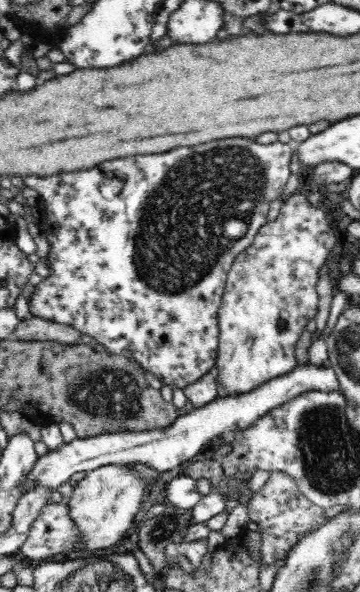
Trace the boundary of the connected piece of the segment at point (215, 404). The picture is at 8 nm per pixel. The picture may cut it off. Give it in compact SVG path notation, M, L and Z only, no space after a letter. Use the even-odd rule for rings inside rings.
M298 364L293 371L271 378L253 388L250 392L225 397L216 397L202 407L194 407L190 412L174 419L172 424L164 428L149 431L124 431L102 433L98 436L73 439L62 443L60 448L39 456L34 462L30 474L20 482L23 494L38 485L46 485L52 490L68 481L72 474L96 470L107 464L131 464L141 462L156 470L172 473L180 464L186 464L193 457L205 454L205 449L221 434L230 437L233 432L250 428L260 416L270 412L272 408L288 402L294 396L308 391L339 392L340 381L332 367L315 366L314 364Z

